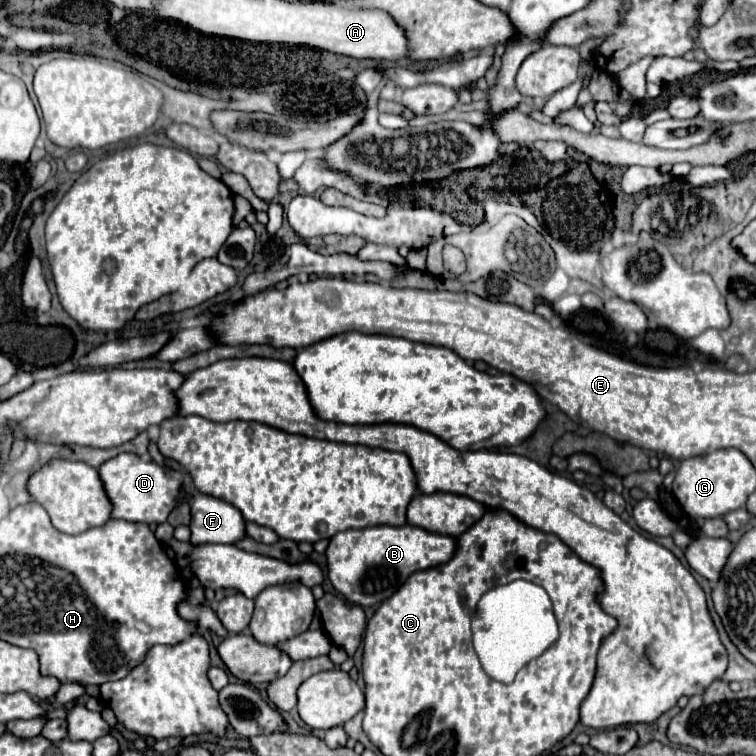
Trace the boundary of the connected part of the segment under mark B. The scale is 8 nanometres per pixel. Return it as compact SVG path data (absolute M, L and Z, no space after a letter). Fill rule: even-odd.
M372 526L362 530L344 530L330 538L326 548L326 566L332 586L356 606L374 606L392 596L404 580L418 570L434 568L452 558L456 540L452 536L432 534L418 526Z

